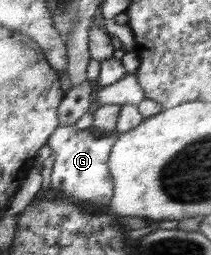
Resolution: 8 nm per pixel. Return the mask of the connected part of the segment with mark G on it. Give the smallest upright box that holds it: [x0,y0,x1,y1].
[48,125,120,210]

